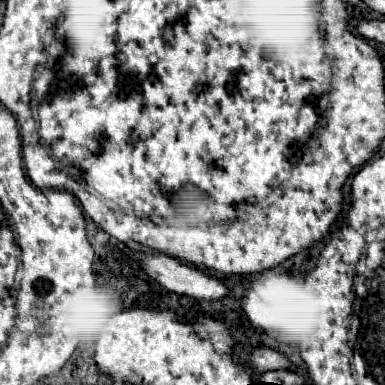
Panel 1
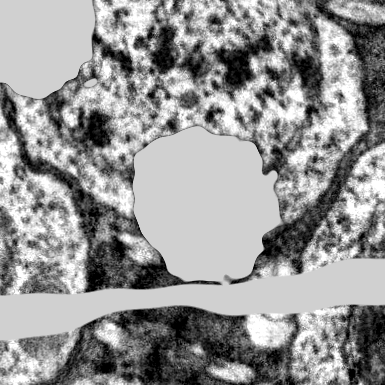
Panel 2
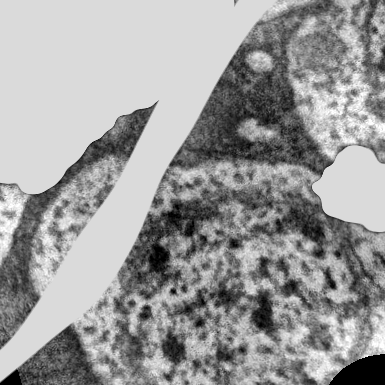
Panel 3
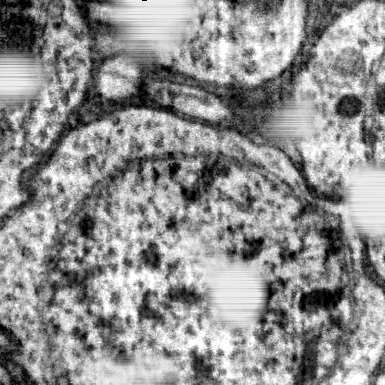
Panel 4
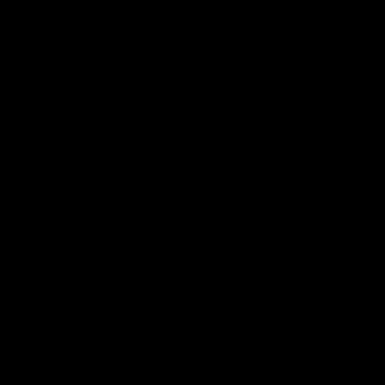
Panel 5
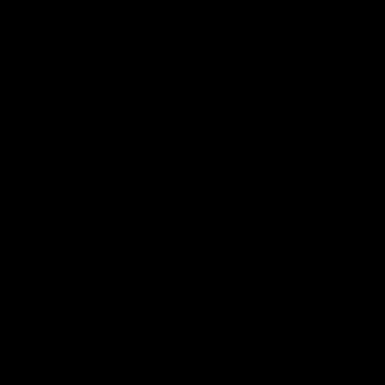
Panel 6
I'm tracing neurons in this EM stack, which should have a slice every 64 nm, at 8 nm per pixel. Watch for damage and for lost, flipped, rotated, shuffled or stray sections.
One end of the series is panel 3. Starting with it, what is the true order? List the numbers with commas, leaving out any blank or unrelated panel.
3, 2, 1, 4

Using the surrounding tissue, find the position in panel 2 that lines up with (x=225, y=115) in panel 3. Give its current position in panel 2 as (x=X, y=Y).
(x=152, y=267)

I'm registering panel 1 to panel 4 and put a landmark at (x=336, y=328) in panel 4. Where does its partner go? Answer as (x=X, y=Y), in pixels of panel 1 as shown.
(x=42, y=64)

